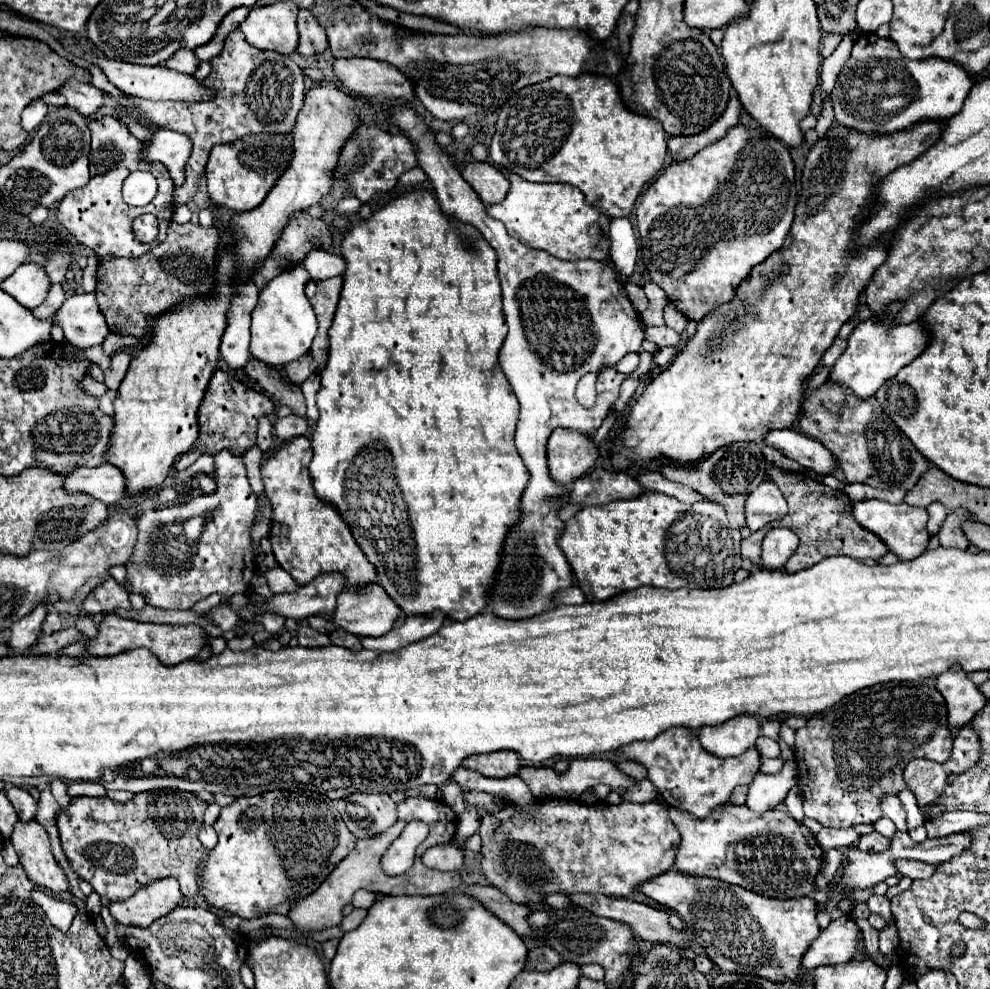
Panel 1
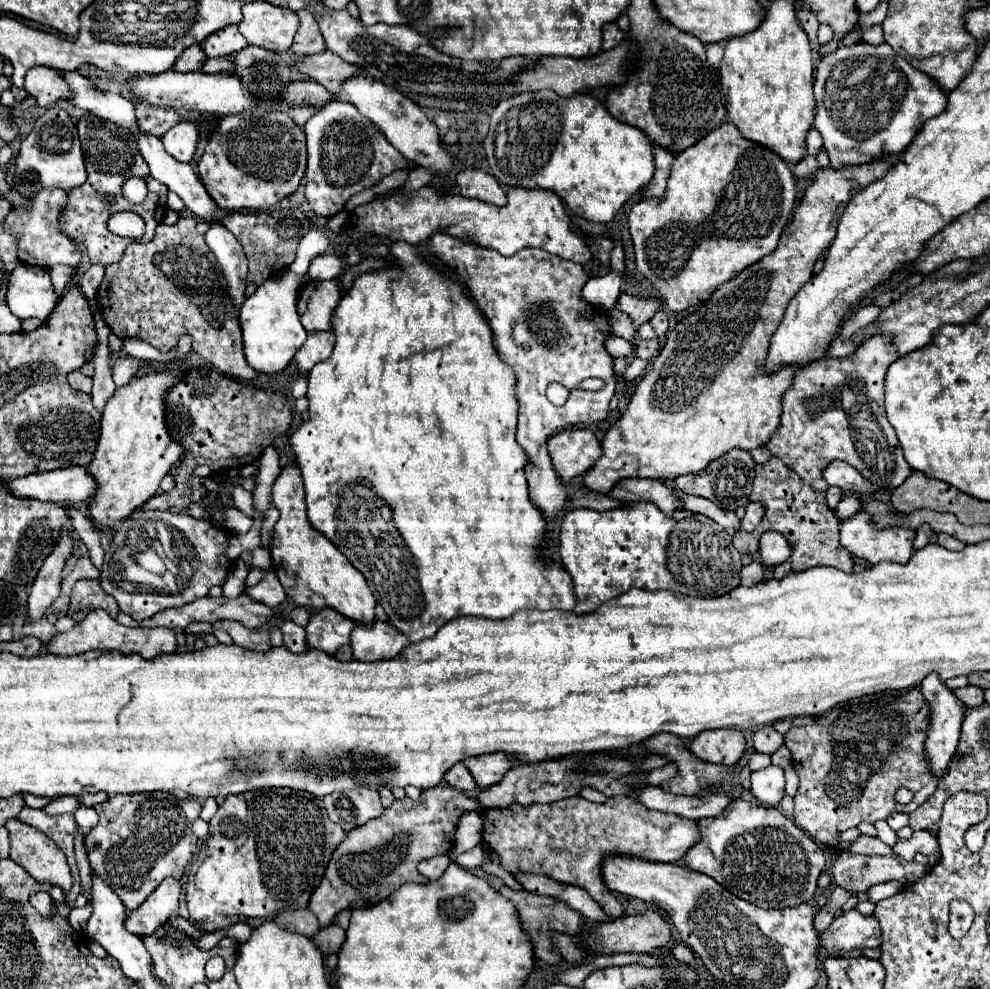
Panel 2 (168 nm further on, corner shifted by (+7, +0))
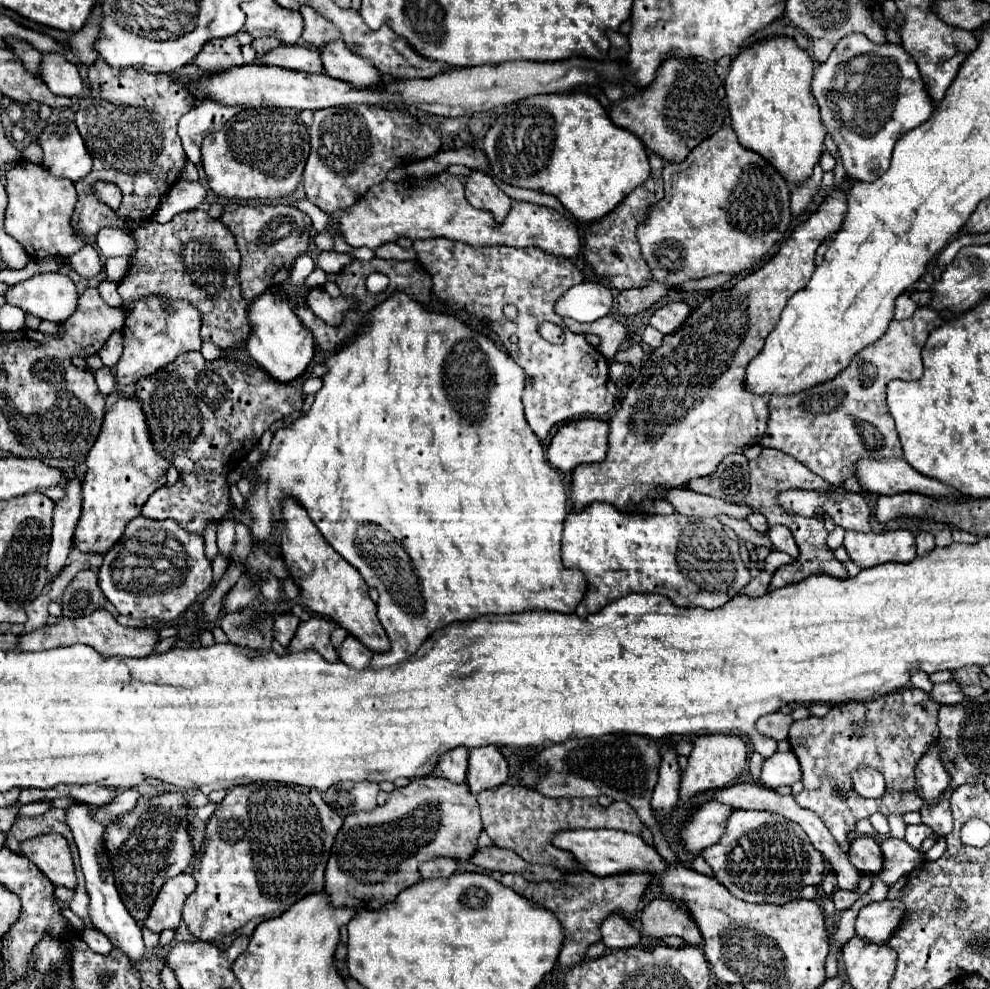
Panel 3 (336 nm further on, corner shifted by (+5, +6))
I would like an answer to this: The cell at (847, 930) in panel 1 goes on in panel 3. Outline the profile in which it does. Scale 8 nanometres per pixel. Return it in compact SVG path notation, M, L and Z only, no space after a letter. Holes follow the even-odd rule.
M879 901L859 909L855 921L855 933L871 943L885 943L897 929L903 917L905 905L901 901Z

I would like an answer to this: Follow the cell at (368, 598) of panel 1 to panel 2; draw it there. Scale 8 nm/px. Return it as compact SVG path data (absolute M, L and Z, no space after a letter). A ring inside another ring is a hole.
M321 609L309 619L307 631L307 645L325 651L327 655L335 655L335 651L349 643L349 635L353 631L355 623L351 619L345 619L333 609Z

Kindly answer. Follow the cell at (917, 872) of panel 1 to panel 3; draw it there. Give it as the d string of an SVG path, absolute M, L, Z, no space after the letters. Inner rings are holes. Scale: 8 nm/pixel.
M857 837L849 847L849 861L861 873L879 873L883 869L883 851L875 837Z

